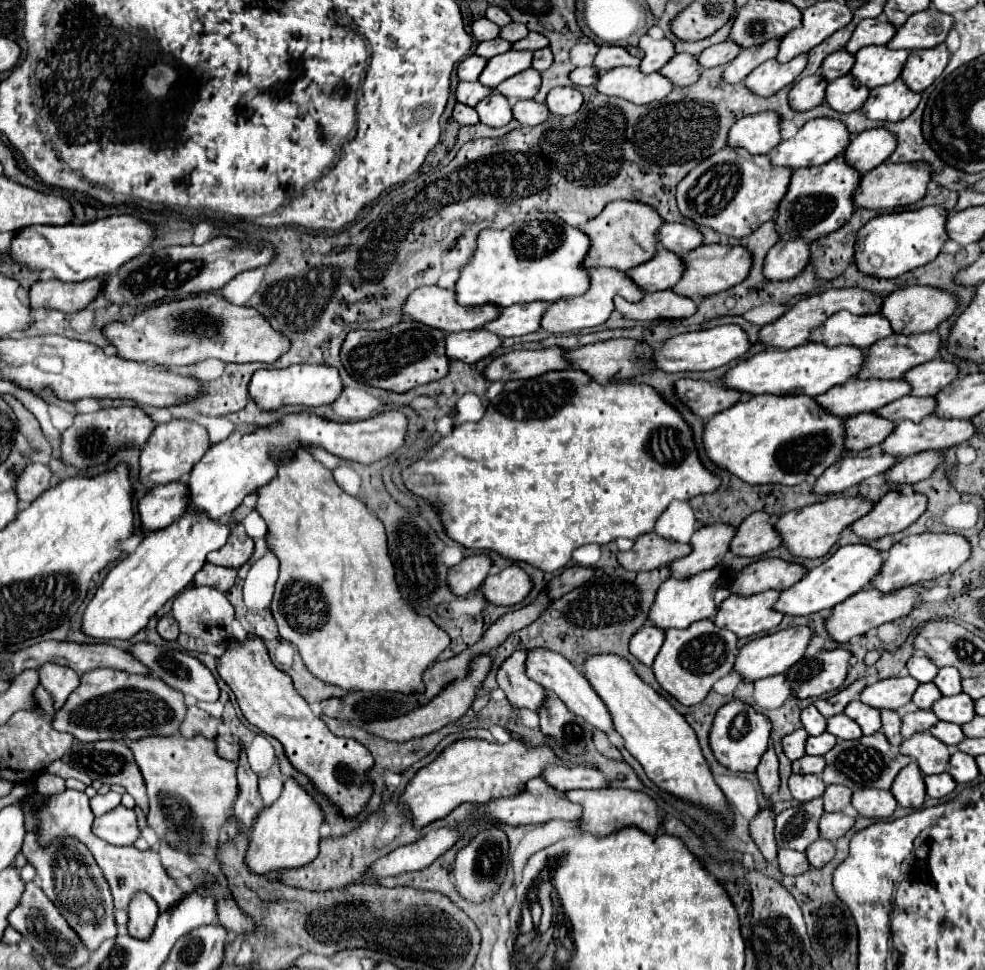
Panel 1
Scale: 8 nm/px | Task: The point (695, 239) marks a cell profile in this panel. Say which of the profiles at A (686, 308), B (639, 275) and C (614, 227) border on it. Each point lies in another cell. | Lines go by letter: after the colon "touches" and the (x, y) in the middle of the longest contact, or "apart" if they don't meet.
A: apart
B: touches (670, 250)
C: touches (658, 233)

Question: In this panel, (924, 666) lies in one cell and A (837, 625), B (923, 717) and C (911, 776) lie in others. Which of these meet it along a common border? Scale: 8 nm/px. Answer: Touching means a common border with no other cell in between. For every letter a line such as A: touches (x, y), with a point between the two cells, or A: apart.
A: apart
B: apart
C: apart

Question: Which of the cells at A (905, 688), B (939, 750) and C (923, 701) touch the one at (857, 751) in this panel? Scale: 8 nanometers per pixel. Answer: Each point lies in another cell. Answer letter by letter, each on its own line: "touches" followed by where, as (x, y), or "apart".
A: apart
B: touches (905, 754)
C: apart

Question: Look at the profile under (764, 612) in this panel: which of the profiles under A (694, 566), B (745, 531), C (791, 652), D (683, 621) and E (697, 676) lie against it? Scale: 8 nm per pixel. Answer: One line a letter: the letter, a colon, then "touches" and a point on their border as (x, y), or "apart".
A: apart
B: apart
C: touches (765, 633)
D: touches (720, 605)
E: touches (725, 628)

